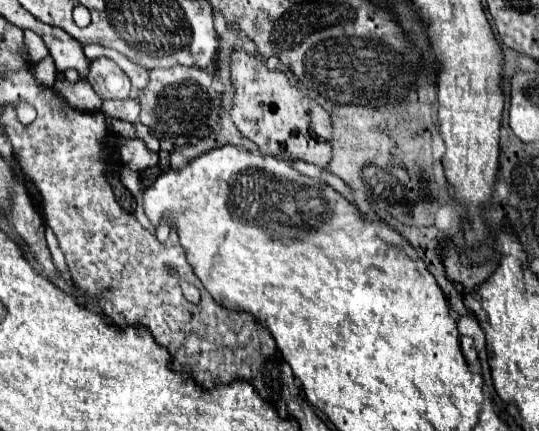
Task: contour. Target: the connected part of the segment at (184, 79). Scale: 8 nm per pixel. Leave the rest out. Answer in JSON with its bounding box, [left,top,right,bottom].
[137,66,221,148]

